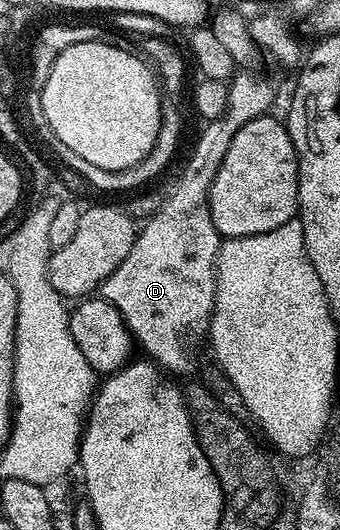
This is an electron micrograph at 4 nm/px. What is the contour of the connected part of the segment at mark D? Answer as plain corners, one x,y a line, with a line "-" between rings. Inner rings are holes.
241,70
228,81
229,106
223,115
210,120
205,129
197,136
193,149
189,152
189,161
177,180
177,185
169,192
169,198
162,199
161,208
140,225
137,240
131,246
131,254
119,262
119,266
102,282
99,289
100,299
114,304
150,361
156,362
166,373
174,372
177,376
189,376
197,368
197,347
206,339
209,323
213,317
213,307
217,297
217,255
221,249
222,237
211,222
209,209
209,191
211,182
223,158
227,156
227,146
231,138
256,116
264,116
273,104
273,84
265,76
252,76
249,70

